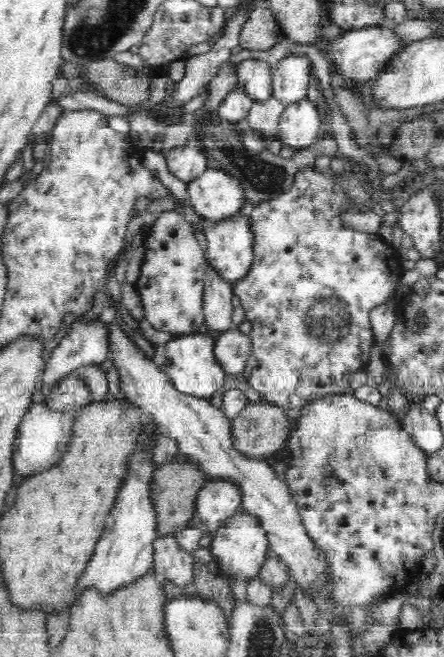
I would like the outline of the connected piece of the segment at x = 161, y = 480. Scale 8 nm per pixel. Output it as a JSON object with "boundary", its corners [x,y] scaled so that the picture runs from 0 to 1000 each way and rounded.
{"boundary":[[[401,693],[392,702],[347,712],[336,728],[336,766],[345,770],[347,791],[351,791],[347,798],[351,816],[392,816],[405,807],[426,802],[444,750],[464,734],[459,721],[450,721],[441,711]]]}

